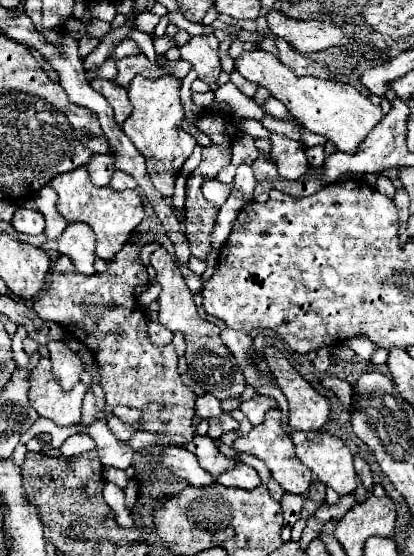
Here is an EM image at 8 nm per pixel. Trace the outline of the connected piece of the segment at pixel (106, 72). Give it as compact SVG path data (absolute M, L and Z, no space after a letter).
M110 54L110 56L104 60L104 64L102 64L102 66L98 66L98 68L94 68L94 70L88 70L88 72L86 72L88 82L90 82L90 80L94 80L94 78L114 80L114 78L116 78L116 74L118 74L118 70L114 68L114 66L116 66L116 60L118 60L118 56L116 56L116 54Z

